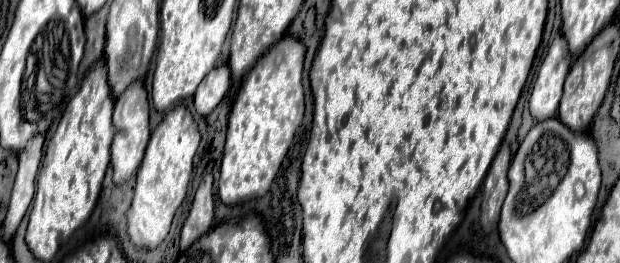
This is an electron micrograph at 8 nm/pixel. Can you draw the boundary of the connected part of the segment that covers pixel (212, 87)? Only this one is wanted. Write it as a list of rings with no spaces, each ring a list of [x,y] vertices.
[[[215,66],[207,76],[205,82],[195,92],[195,108],[201,116],[209,116],[215,106],[223,100],[231,86],[231,72],[229,66]]]

